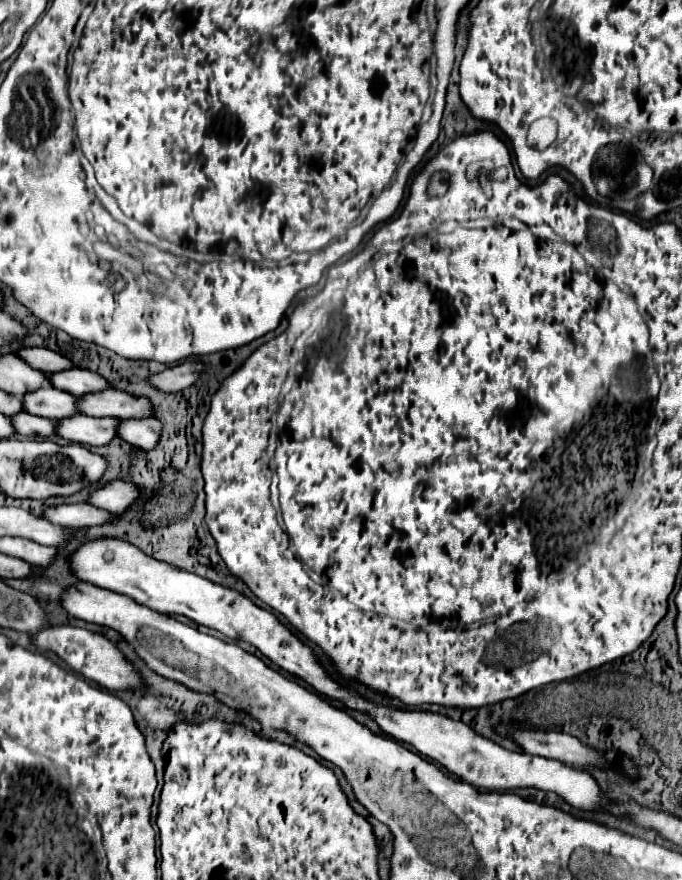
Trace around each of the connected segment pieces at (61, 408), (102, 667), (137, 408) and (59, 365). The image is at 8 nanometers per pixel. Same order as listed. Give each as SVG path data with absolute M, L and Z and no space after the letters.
M41 387L39 391L31 391L31 395L21 397L23 399L23 409L31 415L47 417L51 421L55 419L65 419L71 415L77 415L77 397L53 389L53 387Z
M47 625L31 635L31 643L41 651L53 651L59 659L63 659L73 671L81 673L83 677L97 681L107 689L141 689L141 677L135 667L123 657L123 653L101 633L93 633L87 629L71 627L71 625Z
M117 389L93 391L91 395L79 395L79 411L91 417L151 417L153 407L145 397L133 397Z
M21 347L15 355L19 355L19 359L23 359L27 365L39 367L39 371L47 371L47 373L57 373L57 371L73 367L73 363L65 355L59 355L49 349Z

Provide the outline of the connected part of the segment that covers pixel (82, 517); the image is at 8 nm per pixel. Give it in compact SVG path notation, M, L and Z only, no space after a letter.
M55 505L55 507L45 507L43 517L51 521L53 525L61 527L71 527L71 529L81 529L81 527L91 527L91 525L101 525L111 521L115 515L107 513L103 509L97 509L93 505Z

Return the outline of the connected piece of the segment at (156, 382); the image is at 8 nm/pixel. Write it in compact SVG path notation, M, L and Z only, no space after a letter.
M181 363L175 367L165 369L163 373L155 373L149 377L149 383L153 383L155 389L165 393L175 393L191 385L191 381L197 379L197 373L203 369L201 363Z

